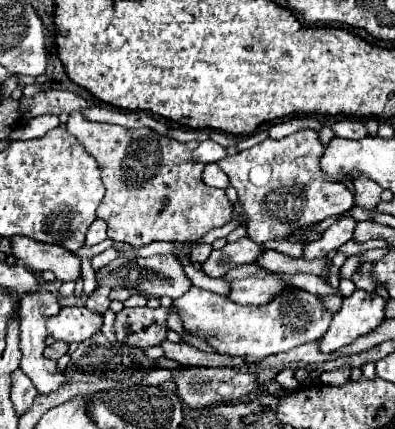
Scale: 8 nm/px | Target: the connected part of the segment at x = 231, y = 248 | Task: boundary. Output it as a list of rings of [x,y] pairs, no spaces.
[[[243,237],[235,243],[227,243],[219,251],[213,251],[209,255],[209,259],[203,263],[203,271],[209,277],[225,277],[227,271],[231,271],[239,265],[255,263],[261,253],[265,253],[261,243],[255,243],[249,237]]]

